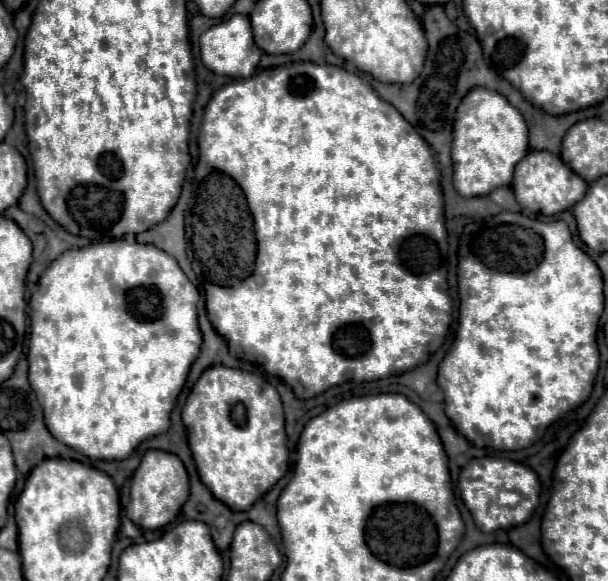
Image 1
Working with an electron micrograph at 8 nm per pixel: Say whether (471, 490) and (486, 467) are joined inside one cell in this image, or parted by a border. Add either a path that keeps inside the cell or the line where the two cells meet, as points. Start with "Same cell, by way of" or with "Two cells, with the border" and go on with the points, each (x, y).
Same cell, by way of (463, 476), (481, 461)

